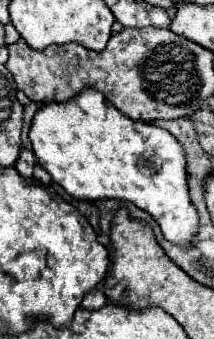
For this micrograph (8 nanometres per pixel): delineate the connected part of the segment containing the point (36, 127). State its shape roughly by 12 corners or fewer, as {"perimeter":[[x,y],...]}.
{"perimeter":[[86,88],[28,138],[78,200],[128,200],[188,246],[186,154]]}

